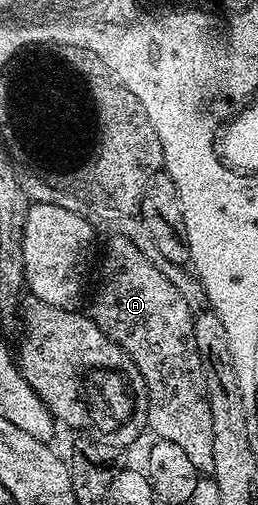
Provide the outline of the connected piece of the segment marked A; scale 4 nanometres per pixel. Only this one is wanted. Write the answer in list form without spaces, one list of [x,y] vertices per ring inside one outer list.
[[[130,235],[112,236],[107,240],[89,315],[110,340],[131,355],[137,370],[141,370],[147,387],[147,428],[155,431],[158,439],[181,446],[200,474],[210,474],[213,470],[213,414],[209,414],[201,354],[197,354],[197,342],[193,338],[195,316],[178,286],[132,240]]]

